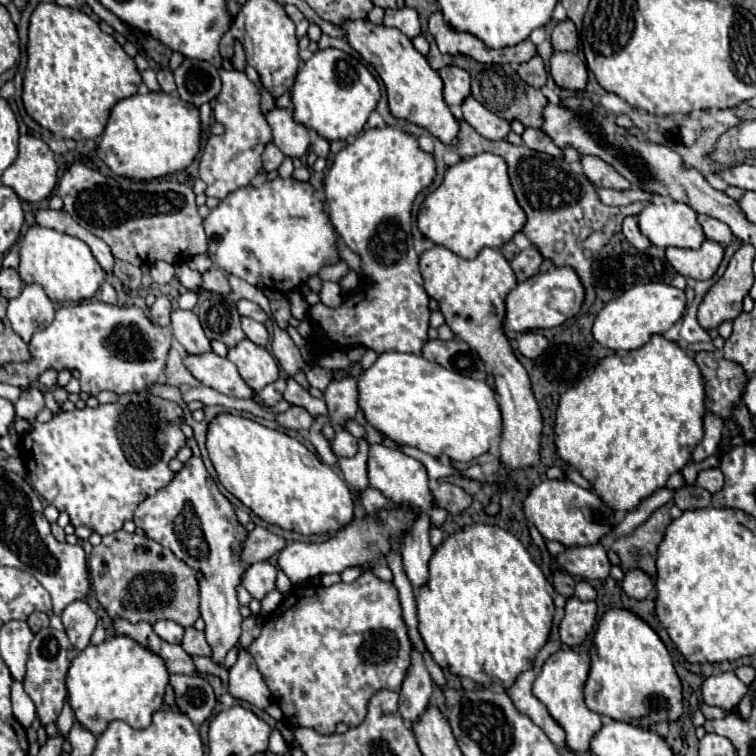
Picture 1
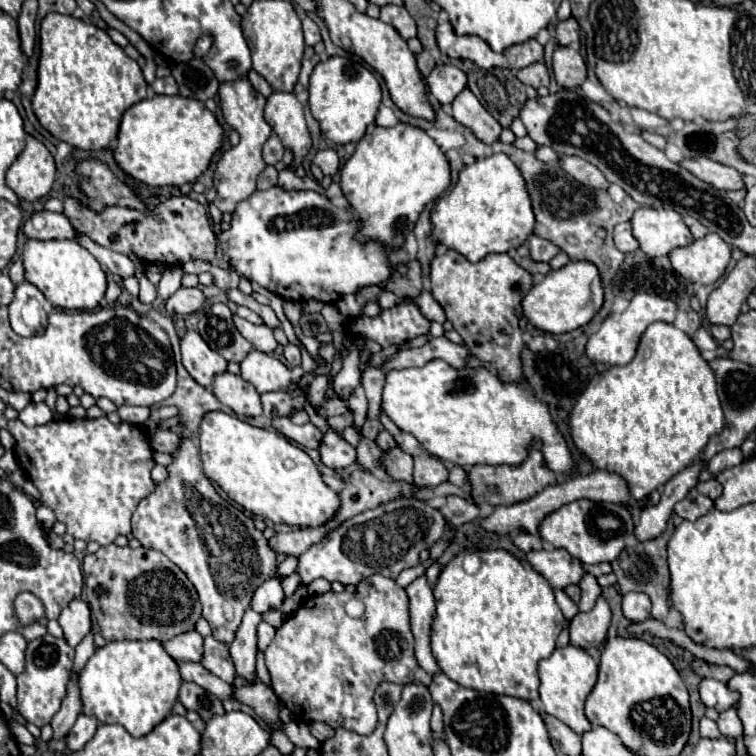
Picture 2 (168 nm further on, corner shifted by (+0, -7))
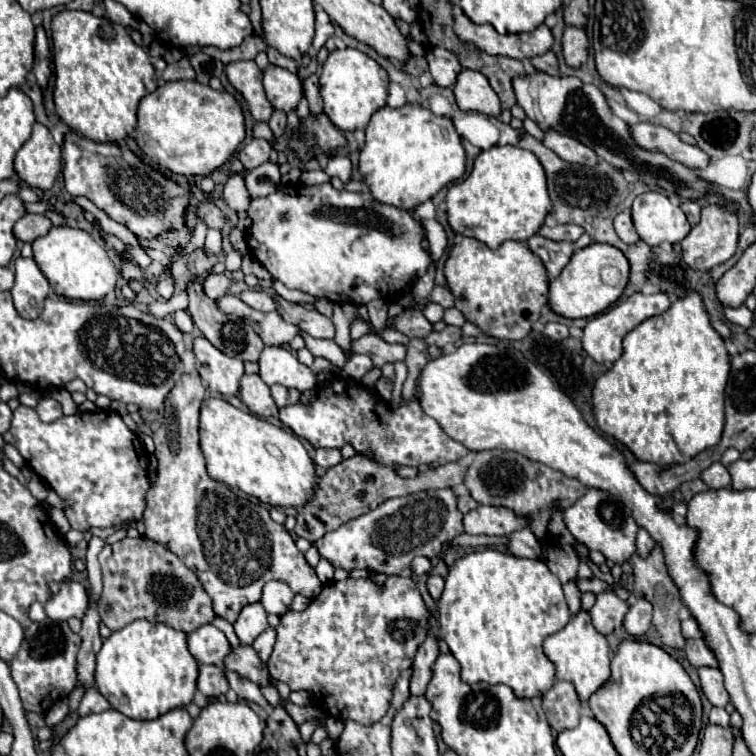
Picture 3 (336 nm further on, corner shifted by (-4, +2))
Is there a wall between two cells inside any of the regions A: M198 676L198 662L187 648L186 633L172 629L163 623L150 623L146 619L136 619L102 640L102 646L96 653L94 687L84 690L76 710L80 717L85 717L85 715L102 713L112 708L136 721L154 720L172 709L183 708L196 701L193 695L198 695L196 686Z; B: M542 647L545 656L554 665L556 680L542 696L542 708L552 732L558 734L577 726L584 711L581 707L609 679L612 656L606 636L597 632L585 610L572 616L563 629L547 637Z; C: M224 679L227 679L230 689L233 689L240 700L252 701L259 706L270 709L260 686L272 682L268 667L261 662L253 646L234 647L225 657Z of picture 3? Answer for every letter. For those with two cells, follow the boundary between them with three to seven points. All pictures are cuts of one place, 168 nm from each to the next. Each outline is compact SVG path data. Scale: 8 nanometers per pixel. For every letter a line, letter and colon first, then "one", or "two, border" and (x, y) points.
A: two, border (95, 685), (95, 688), (111, 707)
B: two, border (556, 681), (567, 680), (574, 689), (578, 699), (584, 703)
C: two, border (223, 668), (232, 670), (259, 686)

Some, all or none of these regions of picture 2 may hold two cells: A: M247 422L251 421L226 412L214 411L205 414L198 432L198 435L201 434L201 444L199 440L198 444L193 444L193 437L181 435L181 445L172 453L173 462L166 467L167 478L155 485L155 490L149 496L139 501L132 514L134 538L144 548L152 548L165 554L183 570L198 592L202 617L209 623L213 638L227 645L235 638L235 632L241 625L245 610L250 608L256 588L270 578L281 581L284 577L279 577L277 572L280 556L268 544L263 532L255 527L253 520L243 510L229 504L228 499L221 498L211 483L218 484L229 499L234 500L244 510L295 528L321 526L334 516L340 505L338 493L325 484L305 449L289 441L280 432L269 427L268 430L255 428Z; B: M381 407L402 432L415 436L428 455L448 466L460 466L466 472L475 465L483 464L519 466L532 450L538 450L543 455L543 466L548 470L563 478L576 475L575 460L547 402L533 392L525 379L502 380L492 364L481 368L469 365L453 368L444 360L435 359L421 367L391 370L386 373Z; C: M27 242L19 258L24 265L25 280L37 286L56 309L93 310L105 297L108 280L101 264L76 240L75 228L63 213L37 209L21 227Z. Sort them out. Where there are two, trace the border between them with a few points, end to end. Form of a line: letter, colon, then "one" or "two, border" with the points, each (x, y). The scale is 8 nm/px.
A: two, border (197, 444), (202, 471), (212, 481)
B: one
C: two, border (27, 239), (50, 239), (73, 239)

